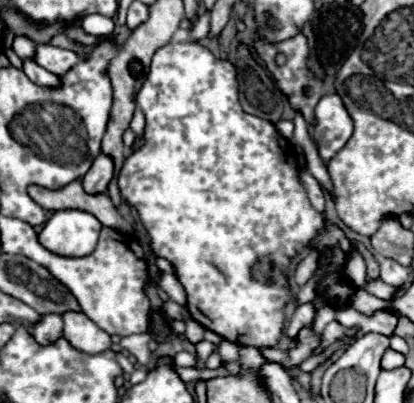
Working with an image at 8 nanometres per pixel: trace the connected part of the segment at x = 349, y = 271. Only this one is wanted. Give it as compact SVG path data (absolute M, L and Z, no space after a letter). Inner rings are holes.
M352 250L352 254L348 256L348 262L346 262L346 278L354 284L354 286L362 286L366 282L366 264L364 264L364 258Z

